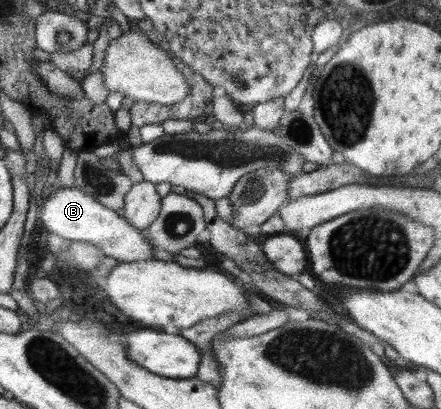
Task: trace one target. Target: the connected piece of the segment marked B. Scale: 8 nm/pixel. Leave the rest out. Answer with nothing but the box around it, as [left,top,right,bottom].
[38,186,155,262]

